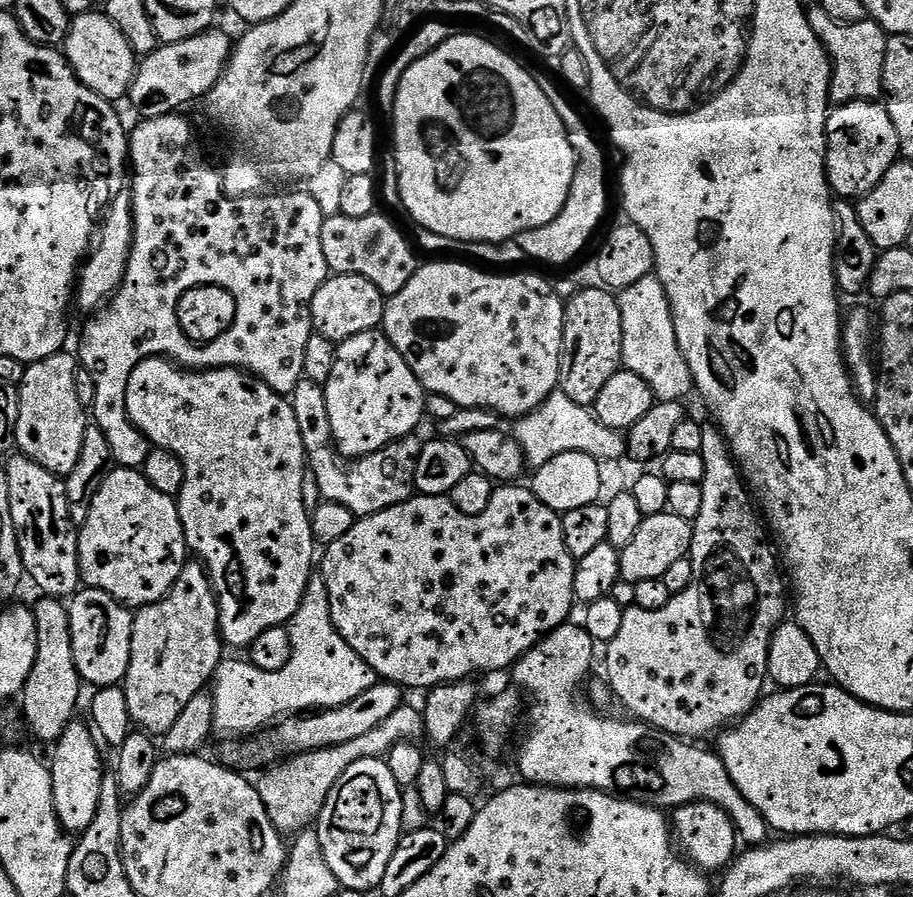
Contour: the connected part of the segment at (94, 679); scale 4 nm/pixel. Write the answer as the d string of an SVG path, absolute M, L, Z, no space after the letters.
M81 587L67 605L70 618L70 634L74 646L74 662L85 685L93 684L93 689L123 685L126 674L130 670L130 654L132 653L132 617L133 613L125 605L120 604L110 594L97 588Z

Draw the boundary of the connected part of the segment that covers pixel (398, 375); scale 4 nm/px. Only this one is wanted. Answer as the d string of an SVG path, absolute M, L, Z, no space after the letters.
M383 331L354 334L354 338L341 340L336 344L334 370L330 370L330 378L325 382L326 414L332 427L332 439L336 448L345 458L369 456L382 450L403 436L411 436L417 431L420 419L426 416L426 393L418 382L414 370L398 354L398 350L388 341Z

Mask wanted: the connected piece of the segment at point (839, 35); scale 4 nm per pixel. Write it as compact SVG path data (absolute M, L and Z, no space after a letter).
M819 6L809 7L807 13L810 30L814 30L816 37L824 43L828 59L832 61L829 101L836 106L855 100L879 101L884 92L884 63L889 33L871 18L862 22L834 22L834 18L830 18L830 14Z

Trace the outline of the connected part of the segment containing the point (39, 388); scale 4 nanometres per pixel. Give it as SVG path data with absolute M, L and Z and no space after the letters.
M61 350L50 358L36 360L24 369L24 377L19 387L17 449L23 455L29 456L38 466L50 470L50 474L66 478L78 466L78 454L82 454L82 438L86 438L86 430L90 426L90 416L78 402L78 389L74 383L78 360L68 350Z

